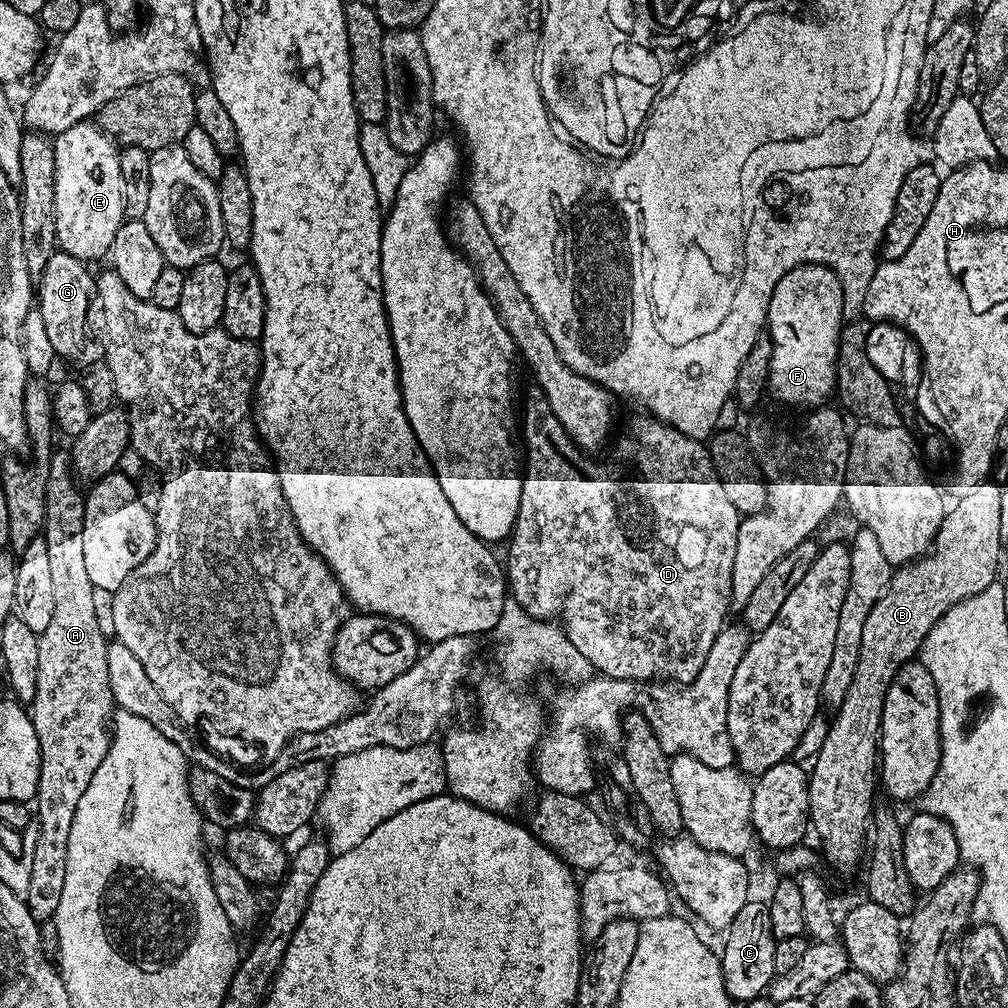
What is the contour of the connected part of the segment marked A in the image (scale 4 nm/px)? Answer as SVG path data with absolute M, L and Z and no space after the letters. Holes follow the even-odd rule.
M53 451L48 465L48 481L44 484L42 538L50 553L54 614L50 626L39 633L38 686L30 705L40 747L40 774L34 797L34 820L37 825L40 823L40 837L30 848L30 887L22 898L37 922L56 918L66 883L70 826L74 826L74 814L78 802L82 802L84 788L90 778L94 778L94 770L102 766L112 744L110 729L117 711L110 688L109 641L104 640L100 620L96 617L98 592L86 571L82 546L86 496L82 488L80 492L79 486L70 471L69 453ZM52 784L64 792L52 792Z

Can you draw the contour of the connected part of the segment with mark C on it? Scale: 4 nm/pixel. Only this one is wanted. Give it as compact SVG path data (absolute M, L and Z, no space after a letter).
M749 899L742 910L738 910L738 918L726 929L724 952L719 953L720 969L724 975L724 988L733 1002L747 1002L755 996L765 995L769 985L776 976L774 970L774 946L777 940L770 926L768 905L762 899Z

